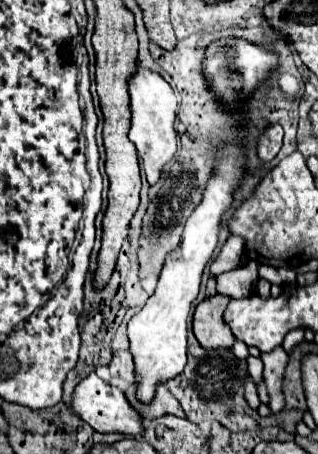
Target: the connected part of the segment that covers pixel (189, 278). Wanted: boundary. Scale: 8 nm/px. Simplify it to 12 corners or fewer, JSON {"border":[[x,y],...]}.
{"border":[[238,143],[128,323],[136,397],[186,365],[188,307],[244,177]]}

